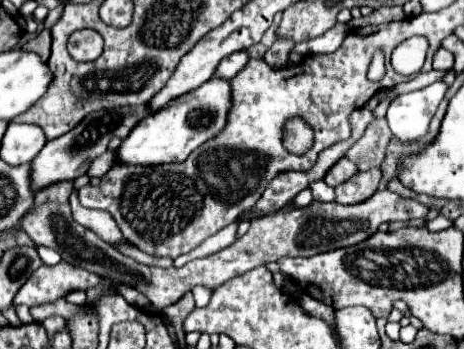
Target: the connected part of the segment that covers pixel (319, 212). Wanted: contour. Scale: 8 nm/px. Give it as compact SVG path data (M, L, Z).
M385 189L379 193L373 193L369 201L361 201L357 205L339 205L339 203L309 203L301 209L279 209L275 213L267 213L263 217L257 217L251 221L251 229L239 237L233 245L203 257L189 261L183 267L147 267L143 263L137 263L131 257L125 257L105 241L101 241L93 231L81 227L71 217L69 203L65 205L39 205L31 209L21 219L21 229L37 243L45 245L49 249L55 249L63 261L77 265L81 269L89 269L91 273L97 273L99 277L117 279L121 283L127 283L135 287L139 293L143 293L155 309L165 309L173 303L177 303L185 293L189 293L195 285L205 285L209 289L217 289L219 285L227 283L229 279L261 267L269 261L277 261L279 257L311 257L317 253L351 247L365 239L369 239L373 233L379 231L379 225L385 221L409 221L409 219L421 219L427 215L427 207L413 201L403 199L397 193Z

